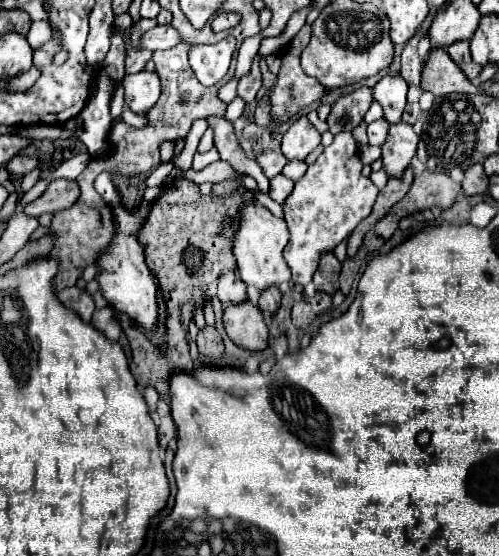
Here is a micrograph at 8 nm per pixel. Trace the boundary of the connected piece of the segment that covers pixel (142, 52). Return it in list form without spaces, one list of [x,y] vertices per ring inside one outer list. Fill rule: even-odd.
[[[132,26],[122,33],[122,38],[126,43],[126,59],[125,71],[126,74],[133,74],[142,71],[145,63],[152,58],[152,52],[146,49],[136,49],[130,46],[130,35]]]

